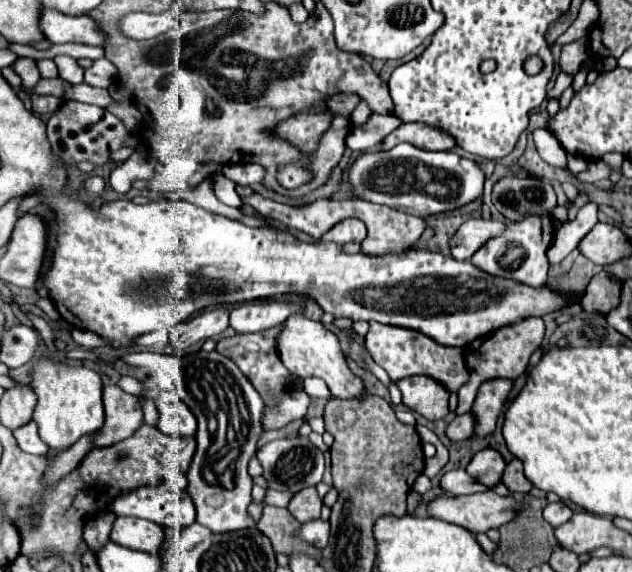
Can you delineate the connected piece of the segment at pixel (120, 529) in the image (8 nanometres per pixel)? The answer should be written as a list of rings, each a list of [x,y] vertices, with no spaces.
[[[118,517],[110,539],[122,547],[144,551],[144,553],[158,553],[164,545],[164,529],[152,521],[138,519],[138,517]]]

